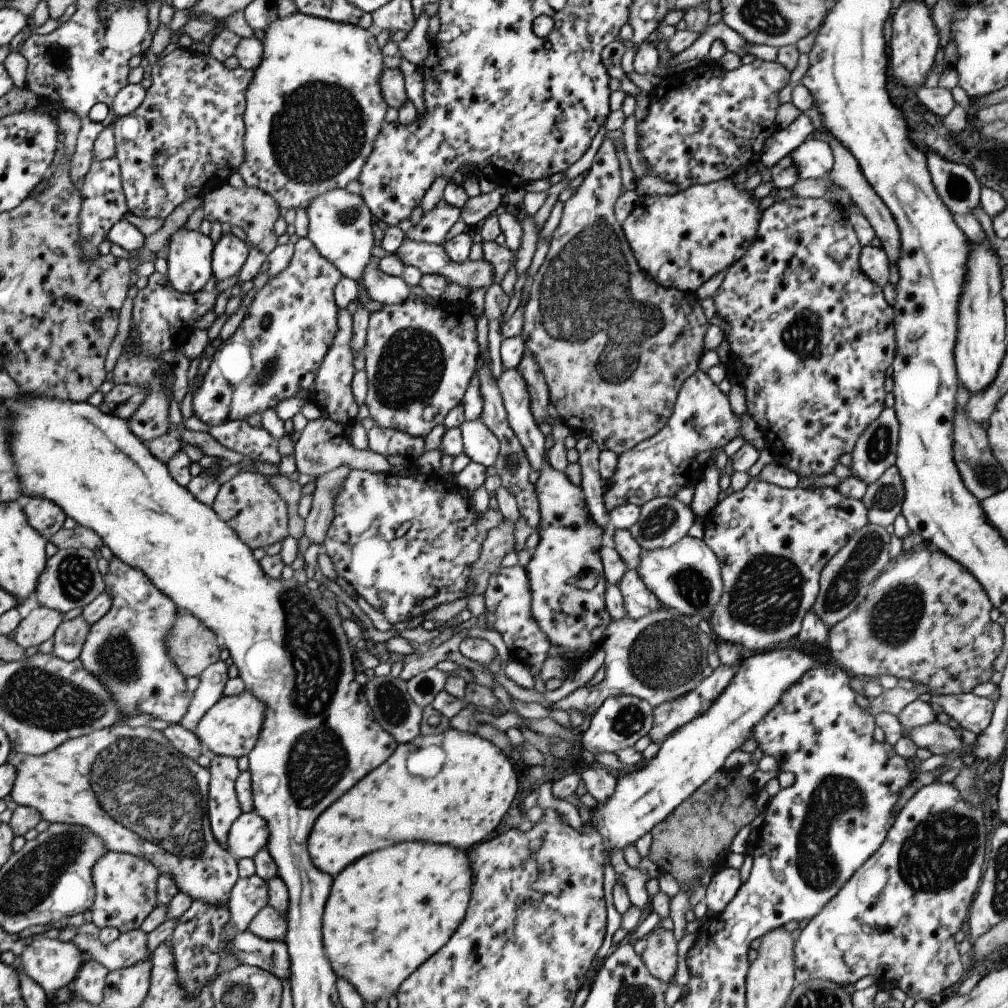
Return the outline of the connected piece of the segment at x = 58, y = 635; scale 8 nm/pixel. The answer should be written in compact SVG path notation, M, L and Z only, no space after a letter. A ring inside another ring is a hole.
M79 615L73 619L63 621L53 633L52 653L65 662L77 659L87 636L90 624Z

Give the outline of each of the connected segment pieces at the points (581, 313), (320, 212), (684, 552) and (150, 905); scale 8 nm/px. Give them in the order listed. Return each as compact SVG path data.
M604 139L601 141L581 184L562 204L561 217L557 227L552 232L546 255L532 276L528 299L523 306L521 337L524 339L527 350L534 356L539 365L548 388L548 402L555 407L561 422L568 426L573 434L587 430L588 435L600 451L611 451L617 456L639 444L639 442L651 438L666 425L683 381L698 369L698 360L704 351L702 338L709 324L701 311L700 299L696 297L695 293L686 293L675 287L659 286L639 268L635 257L632 255L623 236L623 231L613 217L613 204L625 192L625 189L621 186L619 164L612 141Z
M331 189L315 195L304 208L307 218L306 237L343 277L353 279L358 286L359 303L369 302L360 285L360 276L367 261L371 258L373 238L371 224L374 221L370 210L365 206L359 194L347 192L347 189Z
M685 535L668 547L640 549L639 562L634 569L647 592L655 597L661 606L695 620L707 620L722 593L718 558L702 539L695 537Z
M107 851L95 862L89 875L94 886L94 901L89 908L91 922L100 930L105 927L113 927L119 933L139 929L143 919L155 906L155 880L160 875L157 867L152 865L147 859L129 853Z

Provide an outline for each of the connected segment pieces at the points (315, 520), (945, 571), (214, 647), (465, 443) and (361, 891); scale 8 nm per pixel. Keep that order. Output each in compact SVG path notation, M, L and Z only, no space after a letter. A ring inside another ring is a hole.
M340 466L316 477L311 506L304 519L304 535L315 544L321 544L334 515L336 491L344 483L349 467Z
M916 539L914 545L908 551L901 551L896 557L889 559L882 571L871 581L865 598L836 625L828 629L827 650L831 658L837 662L837 666L850 677L876 680L881 674L889 674L895 678L903 678L911 682L923 685L930 695L960 695L970 693L977 684L987 682L993 670L991 662L1003 646L1002 628L995 621L989 620L989 610L992 606L987 600L983 587L969 574L958 562L950 556L930 547L921 539Z
M177 609L172 627L164 638L164 649L186 679L200 675L210 664L219 661L221 643L199 619Z
M479 419L463 421L458 427L462 436L462 452L474 463L493 466L500 447L495 435Z
M405 842L405 844L395 844L385 850L371 852L363 858L354 860L348 864L339 874L332 877L329 894L327 895L322 912L322 947L324 958L329 961L329 966L336 978L343 978L353 986L362 1001L367 1005L373 1005L379 1000L386 1000L389 996L396 994L398 986L410 976L410 974L427 960L436 950L449 940L457 925L463 920L466 911L466 904L471 892L472 872L466 854L453 850L449 846L439 846L439 844L425 844L425 842Z

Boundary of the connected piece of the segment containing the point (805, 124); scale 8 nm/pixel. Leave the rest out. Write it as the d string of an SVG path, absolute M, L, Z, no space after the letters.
M799 114L789 126L777 129L773 136L765 139L758 163L763 163L770 169L779 159L789 155L797 145L809 138L813 129L809 117Z

